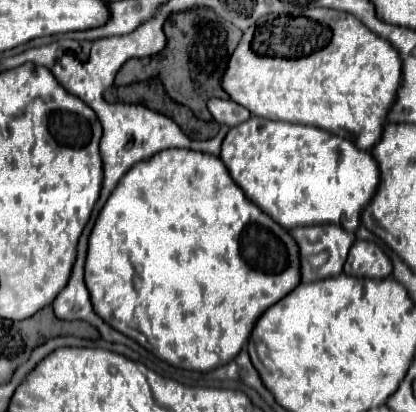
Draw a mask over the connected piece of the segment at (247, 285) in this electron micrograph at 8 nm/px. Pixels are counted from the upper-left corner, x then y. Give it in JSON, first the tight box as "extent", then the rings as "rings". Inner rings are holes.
{"extent":[84,149,300,373],"rings":[[[166,149],[152,155],[146,161],[138,161],[130,169],[130,173],[122,177],[114,193],[108,197],[88,239],[84,281],[90,293],[94,313],[102,317],[112,329],[134,339],[136,343],[140,343],[144,349],[148,349],[152,355],[156,355],[160,361],[168,365],[206,373],[232,361],[238,355],[238,351],[246,345],[258,315],[262,315],[270,305],[280,301],[282,295],[290,293],[300,283],[300,257],[298,257],[298,245],[294,245],[294,239],[288,235],[288,231],[276,221],[272,221],[258,207],[254,207],[252,201],[248,201],[246,195],[232,185],[230,175],[226,173],[226,167],[218,157],[192,149]]]}

